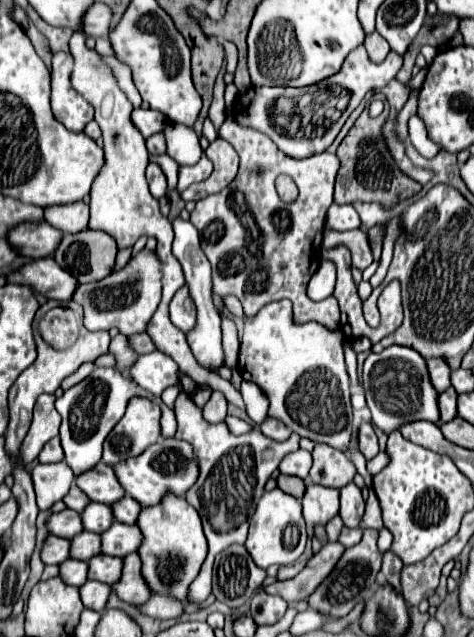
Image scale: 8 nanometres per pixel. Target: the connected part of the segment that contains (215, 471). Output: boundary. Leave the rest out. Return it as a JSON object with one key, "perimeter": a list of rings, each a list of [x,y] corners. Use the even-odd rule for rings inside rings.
{"perimeter":[[[179,393],[175,401],[175,415],[179,423],[175,437],[193,443],[193,449],[197,451],[197,459],[201,463],[201,475],[193,491],[189,491],[185,499],[199,511],[203,521],[203,531],[209,541],[209,555],[197,579],[189,585],[189,595],[187,595],[189,603],[203,603],[211,595],[211,569],[213,569],[215,555],[235,543],[239,545],[245,543],[249,519],[253,517],[255,507],[265,491],[265,483],[279,467],[281,459],[291,451],[299,449],[299,435],[293,433],[283,443],[265,437],[259,429],[245,435],[233,435],[227,423],[209,423],[203,417],[203,409],[193,403],[189,393]]]}

